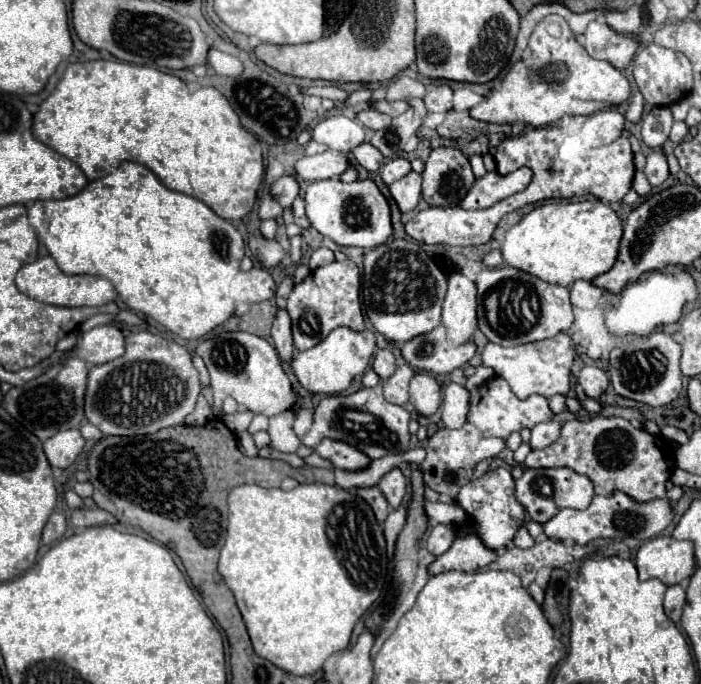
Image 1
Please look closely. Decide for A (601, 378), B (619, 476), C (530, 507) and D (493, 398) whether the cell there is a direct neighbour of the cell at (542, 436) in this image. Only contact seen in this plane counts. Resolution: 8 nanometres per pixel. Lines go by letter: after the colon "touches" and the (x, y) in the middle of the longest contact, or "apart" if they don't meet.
A: apart
B: touches (551, 443)
C: apart
D: touches (543, 421)

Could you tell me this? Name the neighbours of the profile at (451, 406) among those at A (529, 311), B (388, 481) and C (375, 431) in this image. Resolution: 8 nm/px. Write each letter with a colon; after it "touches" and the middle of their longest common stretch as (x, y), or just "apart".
A: apart
B: apart
C: apart

